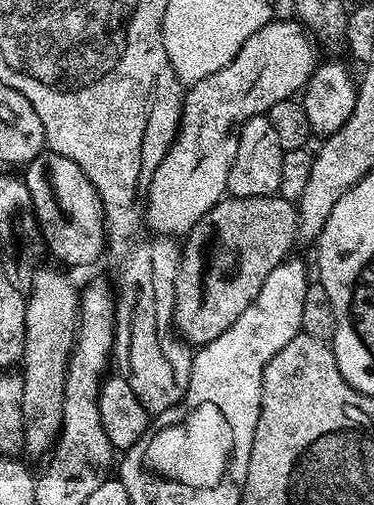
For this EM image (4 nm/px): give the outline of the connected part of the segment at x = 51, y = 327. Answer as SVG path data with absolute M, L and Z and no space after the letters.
M37 268L26 293L24 386L20 406L24 424L23 452L32 457L51 454L59 438L68 360L76 342L76 328L80 326L80 293L66 274L59 273L64 271L56 269Z

